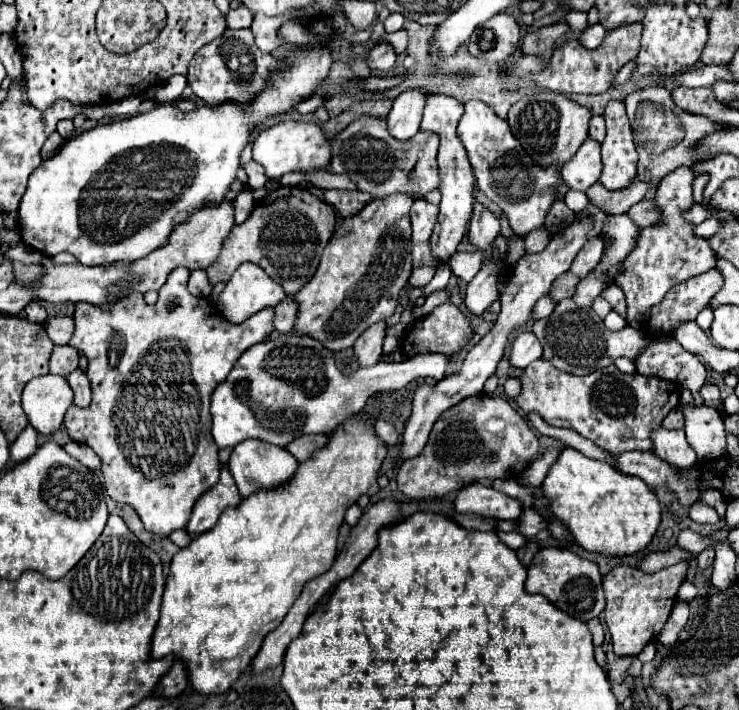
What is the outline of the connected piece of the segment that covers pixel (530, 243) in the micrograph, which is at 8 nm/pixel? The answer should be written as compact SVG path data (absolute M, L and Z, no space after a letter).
M539 227L528 234L524 239L525 249L528 253L538 253L549 243L549 231L544 227Z

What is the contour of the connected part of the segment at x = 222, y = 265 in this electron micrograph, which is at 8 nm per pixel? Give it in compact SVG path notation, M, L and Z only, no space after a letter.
M278 187L256 205L242 225L234 225L224 243L222 255L206 269L208 281L212 287L216 283L226 283L242 263L252 261L274 277L288 295L296 295L314 277L334 227L336 213L326 201L312 195L308 189Z

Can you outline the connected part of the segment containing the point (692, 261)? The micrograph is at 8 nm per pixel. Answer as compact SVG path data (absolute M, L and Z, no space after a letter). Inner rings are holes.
M678 167L658 183L654 203L658 203L658 209L662 209L662 219L654 227L640 229L634 251L630 251L630 255L620 263L620 273L614 277L614 285L618 285L626 297L628 323L638 331L644 329L650 309L662 301L670 287L706 273L718 259L714 251L710 251L710 241L698 237L694 233L696 225L690 225L684 219L684 211L690 211L694 205L692 181L694 173L688 167Z

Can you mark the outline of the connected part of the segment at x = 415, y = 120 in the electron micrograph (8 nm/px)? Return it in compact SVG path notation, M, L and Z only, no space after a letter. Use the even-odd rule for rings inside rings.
M408 89L394 99L392 111L388 113L388 131L392 137L404 141L416 135L416 131L420 129L426 95L430 93L424 89Z

